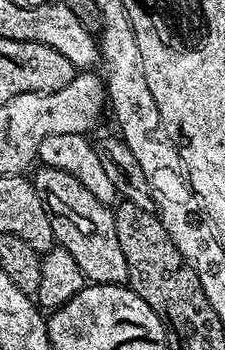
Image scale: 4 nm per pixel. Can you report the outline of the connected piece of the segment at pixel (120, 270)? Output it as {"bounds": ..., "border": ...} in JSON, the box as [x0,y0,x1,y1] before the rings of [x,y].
{"bounds":[32,165,129,285],"border":[[[51,165],[33,170],[32,184],[36,195],[50,215],[54,240],[76,259],[76,267],[86,276],[87,282],[96,285],[120,285],[129,282],[128,263],[124,251],[120,251],[120,239],[116,235],[114,209],[107,202],[96,199],[88,187],[74,175],[60,171]]]}

